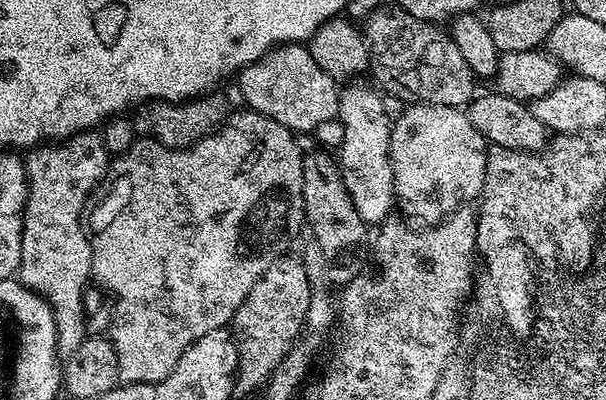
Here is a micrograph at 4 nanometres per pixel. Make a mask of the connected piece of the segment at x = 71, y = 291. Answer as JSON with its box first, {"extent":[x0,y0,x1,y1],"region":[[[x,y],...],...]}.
{"extent":[16,131,111,355],"region":[[[98,131],[76,133],[61,143],[39,144],[24,157],[28,188],[16,277],[50,304],[56,319],[58,352],[62,355],[74,353],[88,336],[82,296],[92,277],[92,251],[90,237],[82,230],[82,208],[90,192],[103,184],[111,160]]]}

